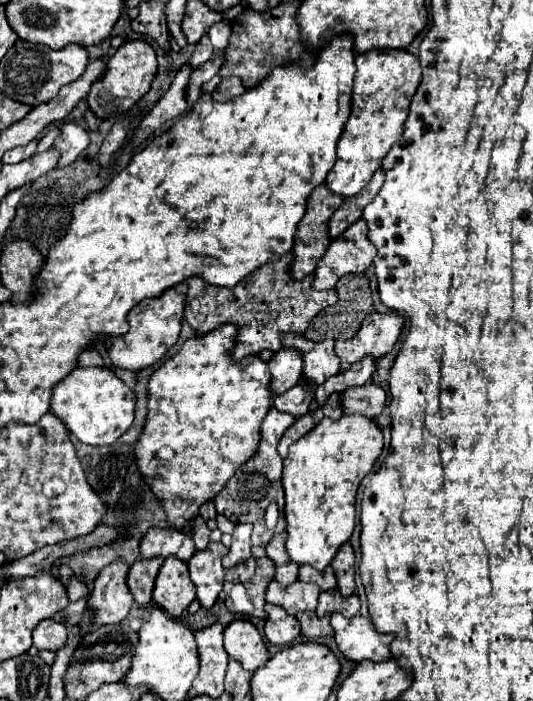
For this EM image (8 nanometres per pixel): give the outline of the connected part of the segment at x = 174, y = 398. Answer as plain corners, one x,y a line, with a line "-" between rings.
233,324
195,336
149,378
147,418
143,432
135,442
135,462
155,498
163,504
165,520
175,528
183,528
185,522
195,518
201,504
213,500
213,496
227,484
227,478
231,478
231,474
255,454
259,446
259,426
273,402
267,362
259,356
247,356
241,362
229,356
235,346
235,336
237,330

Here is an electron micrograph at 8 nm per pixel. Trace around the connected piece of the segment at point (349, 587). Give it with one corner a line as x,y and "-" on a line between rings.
343,544
337,552
337,556
331,562
335,576
337,576
337,588
343,598
351,596
355,592
355,554
351,544

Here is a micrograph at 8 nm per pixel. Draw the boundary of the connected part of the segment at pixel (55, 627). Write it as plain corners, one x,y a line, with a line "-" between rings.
43,620
33,630
33,646
37,646
39,650
57,652
59,648
63,648
65,640
67,640
67,628
55,620

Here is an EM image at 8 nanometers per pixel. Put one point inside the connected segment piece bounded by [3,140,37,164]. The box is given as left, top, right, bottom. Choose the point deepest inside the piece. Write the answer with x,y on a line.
22,153

